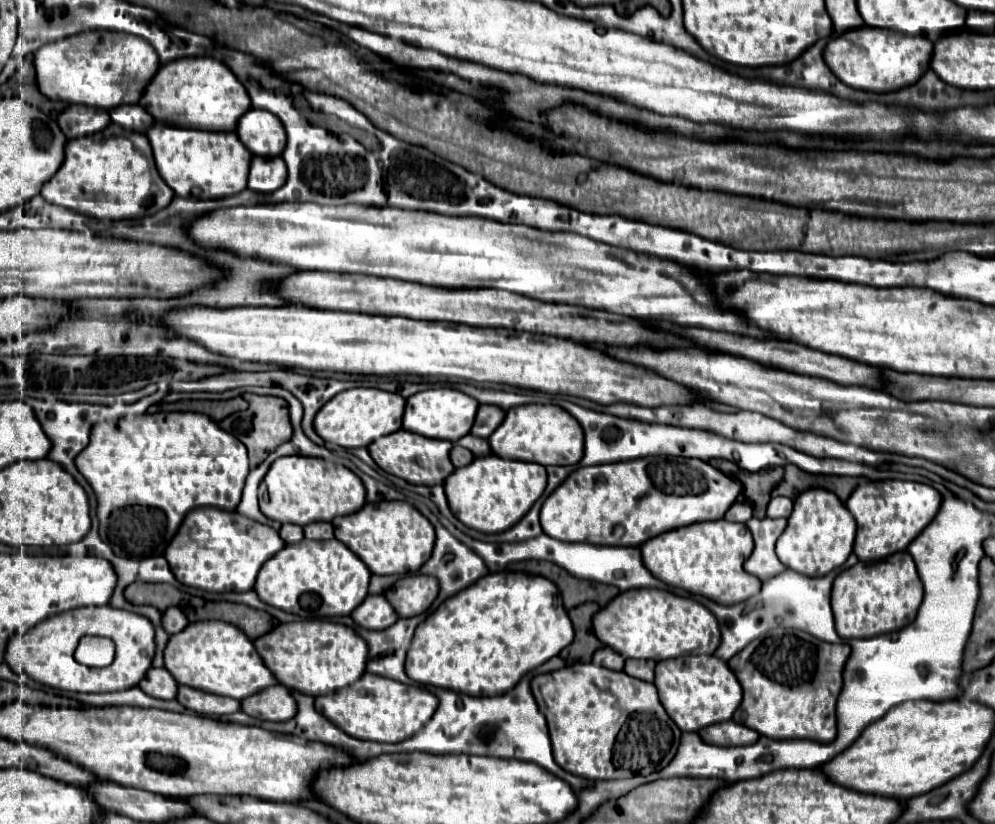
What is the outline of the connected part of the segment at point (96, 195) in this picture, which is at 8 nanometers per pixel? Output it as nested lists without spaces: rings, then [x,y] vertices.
[[[108,125],[90,137],[78,137],[66,143],[66,159],[56,175],[44,183],[40,195],[54,205],[86,217],[118,221],[158,213],[172,201],[174,191],[156,171],[148,137],[130,129],[118,129],[118,125]]]

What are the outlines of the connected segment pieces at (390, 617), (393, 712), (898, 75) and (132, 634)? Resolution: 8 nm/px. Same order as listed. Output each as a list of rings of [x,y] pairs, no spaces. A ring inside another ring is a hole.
[[[368,595],[366,601],[354,609],[352,619],[364,629],[388,629],[398,621],[398,613],[384,595]]]
[[[364,673],[354,685],[348,685],[346,689],[316,697],[316,709],[334,721],[334,725],[338,725],[344,733],[356,739],[400,743],[410,739],[416,731],[420,731],[422,725],[430,721],[438,709],[438,697],[420,685],[404,685],[394,679]]]
[[[864,25],[832,39],[824,49],[824,61],[842,83],[862,91],[888,93],[914,85],[928,69],[930,53],[932,43],[926,37],[902,37],[900,33],[886,33],[884,29]]]
[[[106,605],[106,607],[72,609],[70,613],[60,613],[42,621],[42,625],[36,625],[26,635],[12,636],[6,648],[5,662],[14,673],[25,673],[34,681],[50,685],[54,689],[74,693],[108,693],[136,687],[146,675],[146,671],[152,667],[154,653],[156,653],[154,625],[138,613],[120,611]],[[84,635],[98,635],[112,639],[116,643],[114,663],[104,669],[92,669],[76,663],[74,649],[78,645],[78,639]]]

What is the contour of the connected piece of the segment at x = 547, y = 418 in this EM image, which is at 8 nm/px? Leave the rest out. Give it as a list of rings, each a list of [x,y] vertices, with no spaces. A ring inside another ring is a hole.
[[[520,405],[506,411],[500,427],[488,437],[492,451],[504,459],[540,465],[576,465],[582,459],[582,427],[558,405]]]

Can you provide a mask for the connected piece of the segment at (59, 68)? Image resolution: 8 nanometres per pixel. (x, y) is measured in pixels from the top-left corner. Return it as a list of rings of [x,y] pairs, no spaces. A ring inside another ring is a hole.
[[[84,31],[40,47],[34,55],[38,89],[52,101],[82,103],[98,109],[114,109],[116,105],[136,103],[144,85],[158,71],[158,55],[154,47],[136,35],[112,31]],[[122,37],[128,37],[126,41]],[[130,37],[134,41],[130,41]]]

